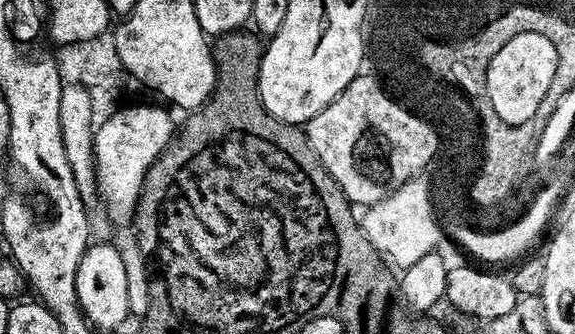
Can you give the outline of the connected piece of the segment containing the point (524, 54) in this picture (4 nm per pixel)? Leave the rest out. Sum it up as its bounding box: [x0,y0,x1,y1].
[487,33,557,125]

